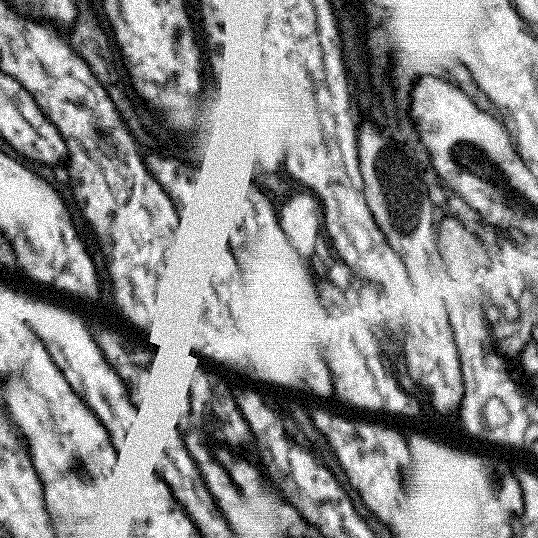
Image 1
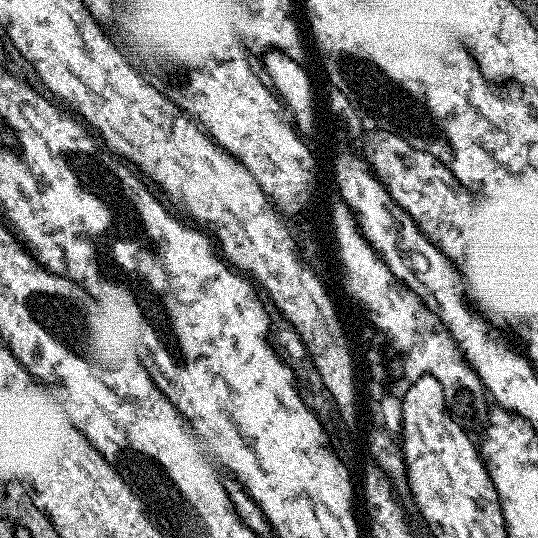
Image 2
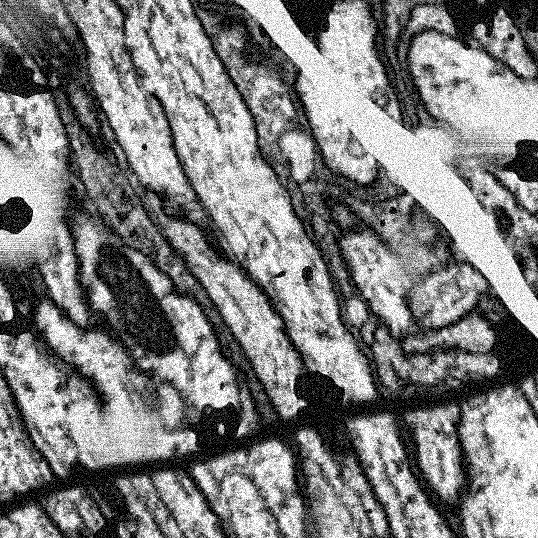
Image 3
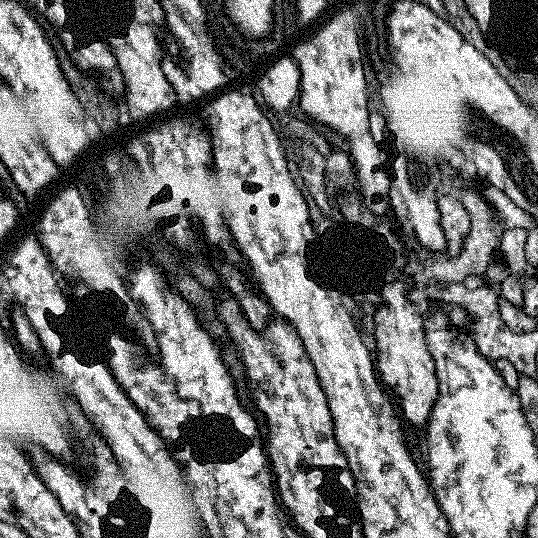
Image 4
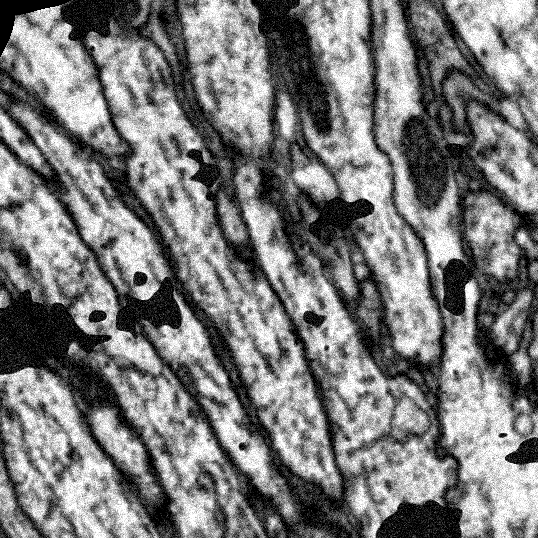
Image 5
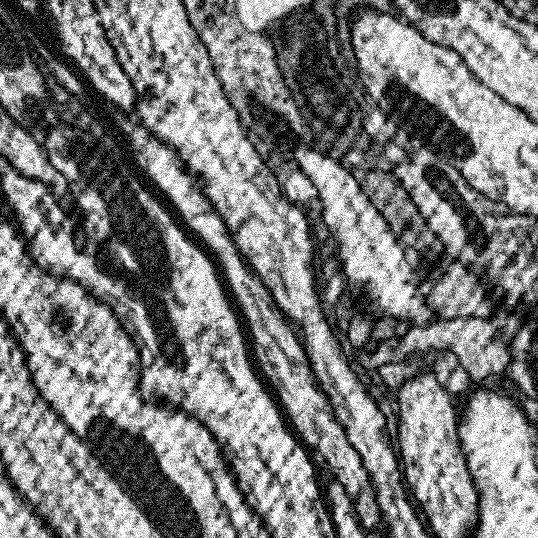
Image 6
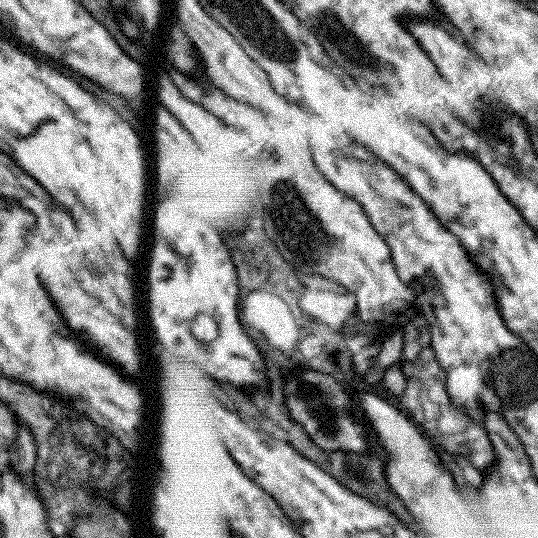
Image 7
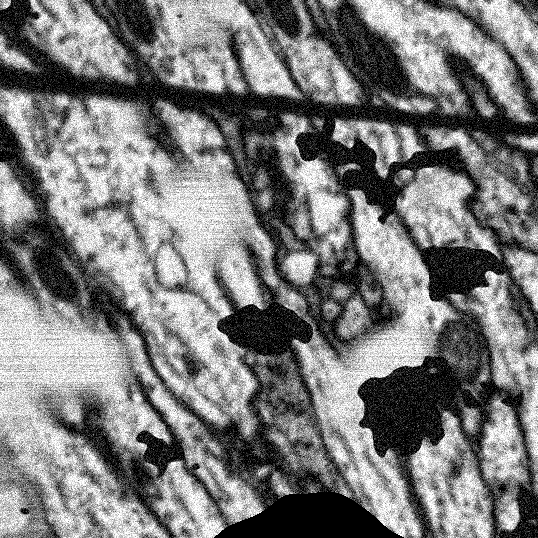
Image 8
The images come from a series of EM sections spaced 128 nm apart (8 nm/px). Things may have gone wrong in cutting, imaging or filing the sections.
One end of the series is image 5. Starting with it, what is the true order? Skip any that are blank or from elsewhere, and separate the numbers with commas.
5, 1, 4, 3, 6, 2, 8, 7

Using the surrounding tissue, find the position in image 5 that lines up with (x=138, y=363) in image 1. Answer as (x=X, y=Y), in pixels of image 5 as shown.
(x=141, y=386)

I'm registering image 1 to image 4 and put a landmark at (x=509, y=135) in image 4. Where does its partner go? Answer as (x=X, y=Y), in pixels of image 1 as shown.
(x=498, y=161)

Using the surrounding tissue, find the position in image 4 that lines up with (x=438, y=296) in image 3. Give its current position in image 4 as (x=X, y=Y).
(x=417, y=234)

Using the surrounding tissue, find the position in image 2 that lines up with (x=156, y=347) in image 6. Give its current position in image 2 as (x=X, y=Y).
(x=157, y=355)

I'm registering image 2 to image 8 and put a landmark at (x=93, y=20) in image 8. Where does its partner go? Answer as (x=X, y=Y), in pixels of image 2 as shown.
(x=113, y=48)

